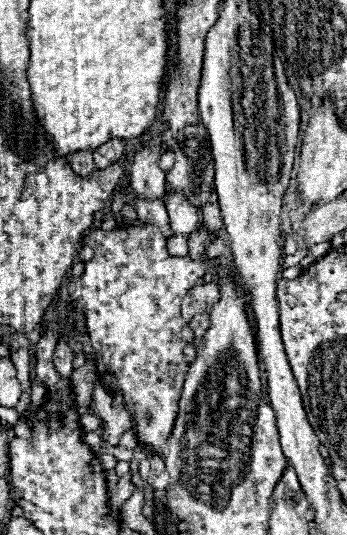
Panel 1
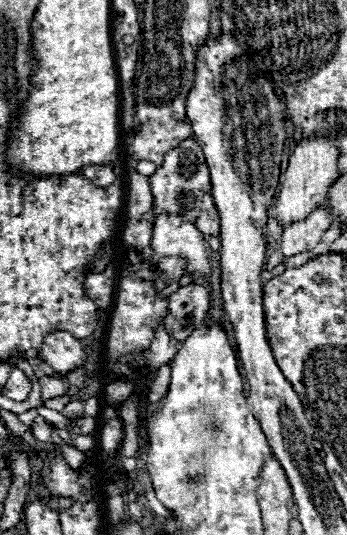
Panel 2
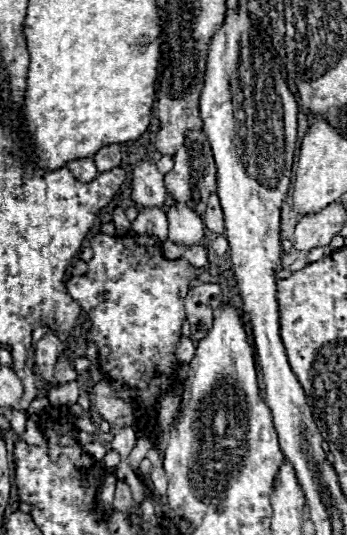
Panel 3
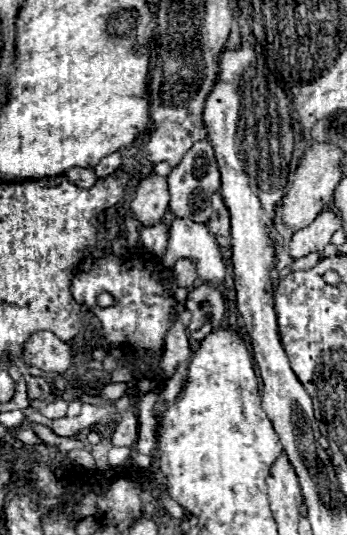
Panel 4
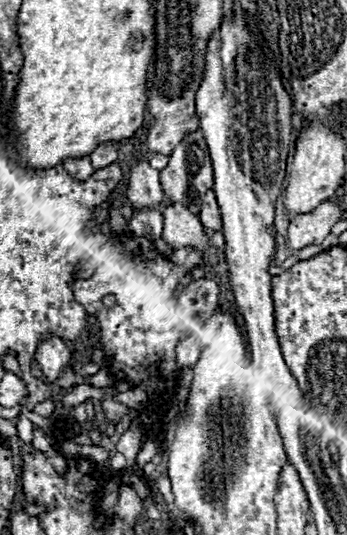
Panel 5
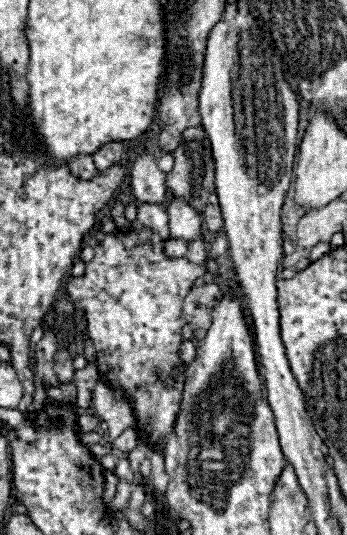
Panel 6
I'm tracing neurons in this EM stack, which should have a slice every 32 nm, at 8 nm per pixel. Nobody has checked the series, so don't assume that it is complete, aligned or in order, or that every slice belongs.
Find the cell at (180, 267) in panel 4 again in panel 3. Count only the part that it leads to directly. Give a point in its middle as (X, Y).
(197, 257)

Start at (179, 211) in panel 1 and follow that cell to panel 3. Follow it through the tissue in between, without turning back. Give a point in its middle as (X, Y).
(185, 228)

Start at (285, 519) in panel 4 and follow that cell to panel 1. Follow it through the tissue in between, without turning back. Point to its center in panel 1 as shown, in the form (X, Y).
(288, 524)

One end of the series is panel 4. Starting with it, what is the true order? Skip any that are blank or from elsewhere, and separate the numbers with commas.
4, 2, 5, 3, 6, 1

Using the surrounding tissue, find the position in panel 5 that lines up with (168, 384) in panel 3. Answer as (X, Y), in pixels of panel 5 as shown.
(173, 388)

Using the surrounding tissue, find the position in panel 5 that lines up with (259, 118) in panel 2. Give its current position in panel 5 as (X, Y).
(266, 114)

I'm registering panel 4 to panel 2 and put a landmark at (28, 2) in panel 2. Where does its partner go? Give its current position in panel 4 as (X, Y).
(15, 2)

